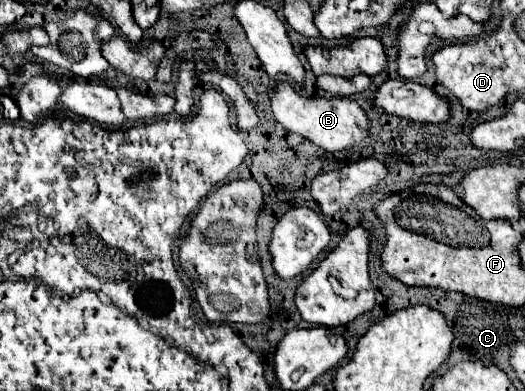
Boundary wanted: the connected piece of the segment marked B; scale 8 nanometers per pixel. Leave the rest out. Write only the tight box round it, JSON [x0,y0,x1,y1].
[268,81,368,153]

